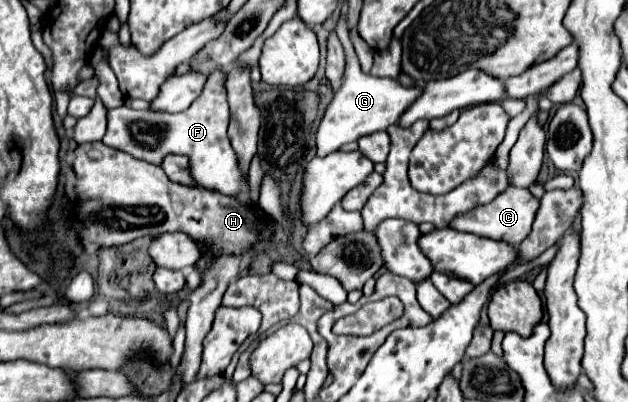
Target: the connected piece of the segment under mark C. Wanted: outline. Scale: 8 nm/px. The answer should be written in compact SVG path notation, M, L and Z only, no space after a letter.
M508 187L492 203L480 205L480 207L472 209L468 215L462 215L460 219L454 219L452 227L456 231L474 233L474 235L488 237L488 239L504 239L504 241L508 241L508 243L518 247L532 231L532 223L534 223L538 207L540 207L540 199L536 199L528 189Z

